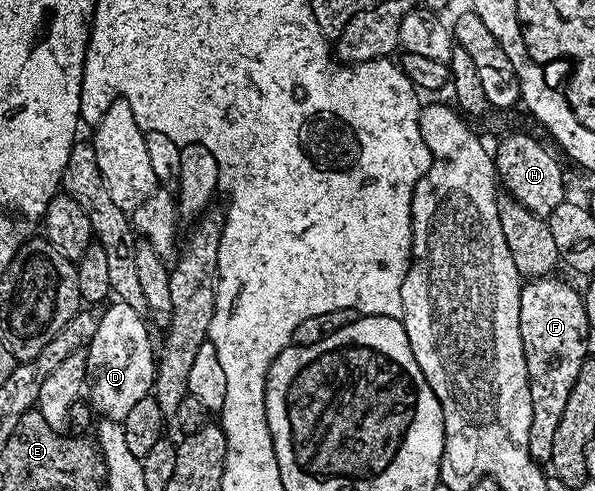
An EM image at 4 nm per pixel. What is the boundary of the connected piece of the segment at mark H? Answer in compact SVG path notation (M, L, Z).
M513 132L497 144L492 153L493 165L497 167L497 179L504 191L518 200L531 214L549 217L555 206L566 203L565 172L561 164L536 140L525 132Z

